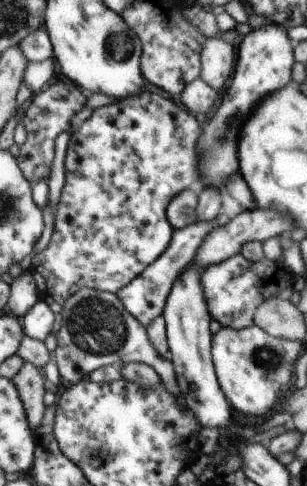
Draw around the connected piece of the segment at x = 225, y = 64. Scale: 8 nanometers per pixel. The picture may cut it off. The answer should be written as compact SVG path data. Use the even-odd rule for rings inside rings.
M207 38L207 44L201 52L199 80L203 80L207 86L211 86L217 92L225 86L227 78L233 74L233 68L235 68L233 46L217 38Z

